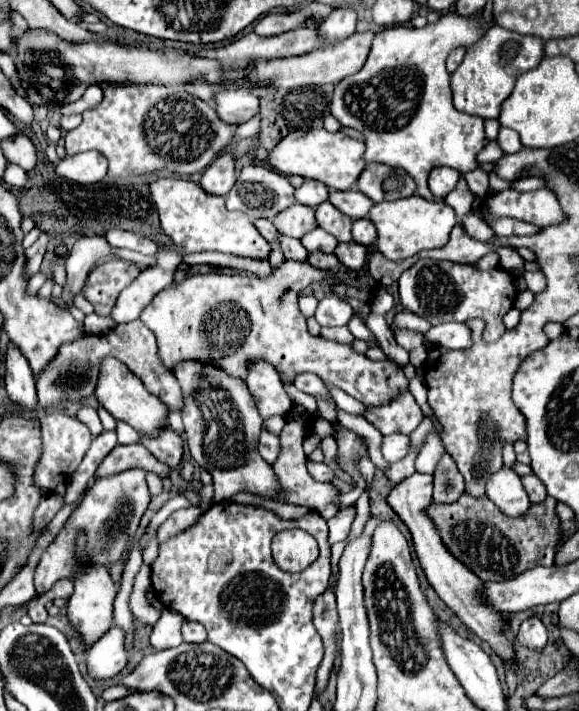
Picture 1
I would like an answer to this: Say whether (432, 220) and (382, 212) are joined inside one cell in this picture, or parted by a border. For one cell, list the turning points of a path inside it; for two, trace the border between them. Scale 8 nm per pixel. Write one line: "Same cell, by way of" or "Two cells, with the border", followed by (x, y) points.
Same cell, by way of (407, 222)

